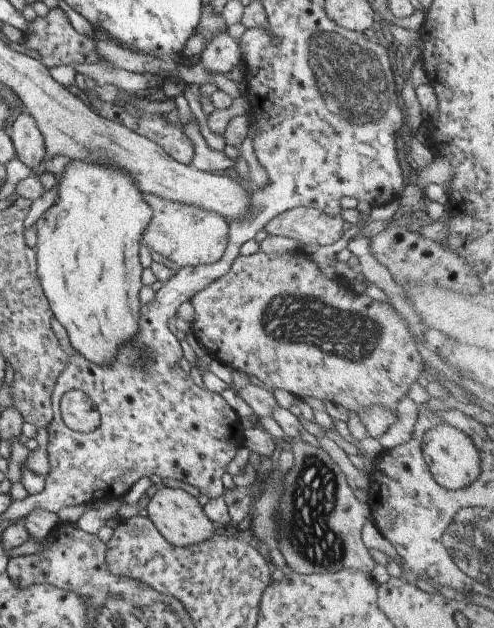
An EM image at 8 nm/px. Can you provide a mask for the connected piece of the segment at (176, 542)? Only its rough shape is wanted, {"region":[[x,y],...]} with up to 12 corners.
{"region":[[182,489],[152,493],[147,518],[171,547],[207,540],[214,525]]}

